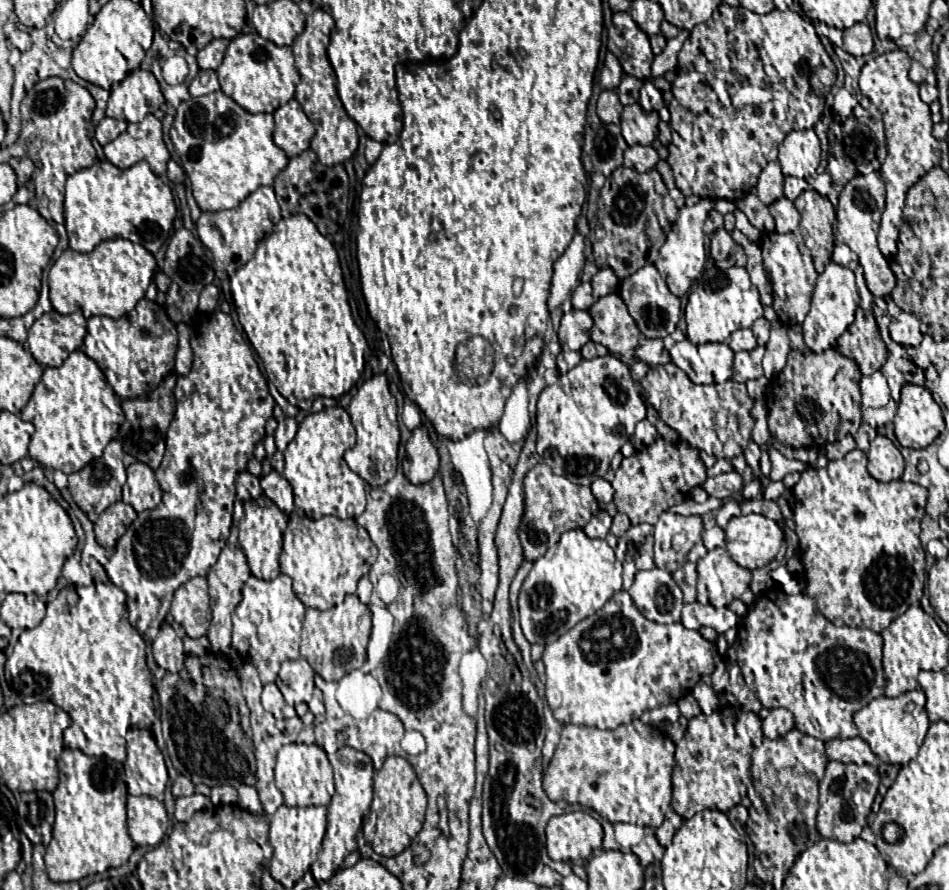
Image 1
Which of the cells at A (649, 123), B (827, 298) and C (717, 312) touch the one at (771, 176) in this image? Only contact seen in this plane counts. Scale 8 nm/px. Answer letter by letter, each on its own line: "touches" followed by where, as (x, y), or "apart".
A: apart
B: apart
C: apart

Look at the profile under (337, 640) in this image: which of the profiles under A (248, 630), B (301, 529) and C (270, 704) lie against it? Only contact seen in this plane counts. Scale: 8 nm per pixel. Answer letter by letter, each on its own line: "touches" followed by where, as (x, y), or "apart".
A: touches (300, 633)
B: touches (332, 606)
C: apart

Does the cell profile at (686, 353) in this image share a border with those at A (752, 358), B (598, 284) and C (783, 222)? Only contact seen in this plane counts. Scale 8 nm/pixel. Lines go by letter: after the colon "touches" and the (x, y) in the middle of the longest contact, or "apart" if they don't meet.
A: touches (733, 364)
B: apart
C: apart

